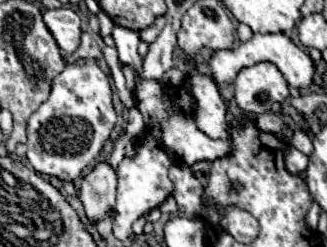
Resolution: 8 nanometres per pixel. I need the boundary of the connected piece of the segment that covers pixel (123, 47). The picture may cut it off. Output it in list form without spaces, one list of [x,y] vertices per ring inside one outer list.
[[[114,26],[114,42],[116,42],[116,48],[118,48],[118,54],[120,54],[120,62],[124,64],[132,64],[136,68],[136,72],[140,72],[140,64],[142,64],[142,58],[138,56],[138,32],[136,30],[128,30],[128,28],[122,28],[122,26]]]

